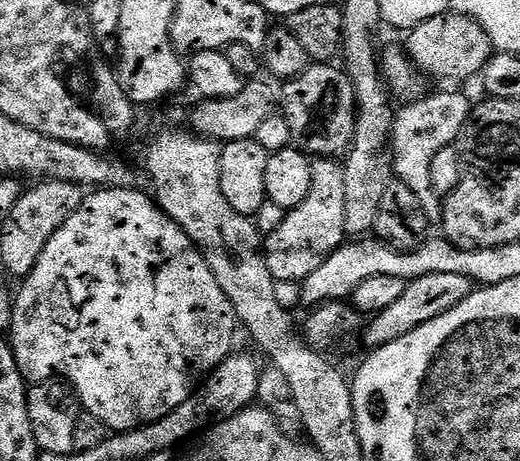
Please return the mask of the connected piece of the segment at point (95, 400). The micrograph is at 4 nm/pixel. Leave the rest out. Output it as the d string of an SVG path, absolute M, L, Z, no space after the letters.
M105 188L92 191L84 199L83 205L53 234L53 238L49 238L45 250L41 250L41 258L37 258L37 266L33 266L33 270L22 281L23 289L17 292L18 299L20 296L23 300L35 300L35 305L31 308L35 320L24 326L24 334L39 344L47 344L50 340L55 344L63 344L59 352L53 353L44 362L44 370L60 372L64 376L60 377L67 382L76 380L79 383L77 399L86 415L97 418L115 434L130 432L143 427L144 424L154 424L162 416L169 415L172 410L183 405L196 391L195 375L199 371L203 371L203 374L214 372L221 361L232 355L231 339L235 336L235 328L237 329L231 300L225 298L225 290L217 286L217 278L213 278L213 270L209 270L205 258L184 234L183 228L168 218L148 193L147 196L139 188Z

